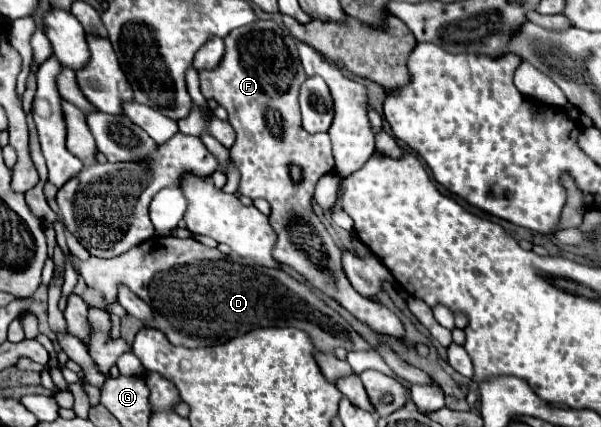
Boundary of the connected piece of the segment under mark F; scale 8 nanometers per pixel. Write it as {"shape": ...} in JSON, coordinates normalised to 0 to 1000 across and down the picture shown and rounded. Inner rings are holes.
{"shape":[[[423,49],[389,68],[376,91],[369,148],[353,166],[333,166],[333,208],[343,232],[356,232],[379,260],[379,283],[393,307],[393,335],[383,344],[383,377],[399,405],[396,452],[416,466],[443,466],[453,485],[459,574],[453,602],[466,621],[496,635],[519,672],[559,700],[596,752],[609,756],[622,780],[672,794],[666,747],[639,714],[602,696],[579,658],[569,630],[562,574],[519,489],[519,457],[529,419],[556,400],[556,368],[546,311],[512,316],[502,297],[496,218],[509,190],[493,96],[456,49]],[[483,391],[499,396],[499,415],[486,419]]]}

